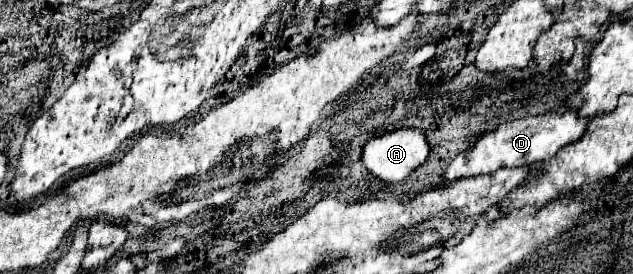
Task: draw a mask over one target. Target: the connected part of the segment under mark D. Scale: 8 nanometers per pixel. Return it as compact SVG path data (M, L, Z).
M565 110L565 112L549 112L543 116L533 116L533 118L523 118L523 120L501 124L497 130L485 132L471 148L461 152L447 166L445 180L489 174L503 166L517 168L517 166L525 166L525 164L535 164L539 160L541 162L551 160L557 154L557 150L583 138L583 134L587 132L587 122L589 122L589 118L581 118L577 114L577 110Z

